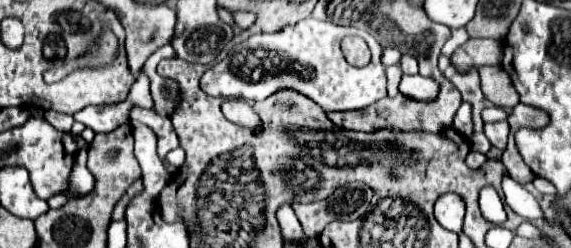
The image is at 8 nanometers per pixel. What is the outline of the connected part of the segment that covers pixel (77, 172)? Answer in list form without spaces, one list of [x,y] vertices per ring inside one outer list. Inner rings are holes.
[[[85,146],[78,152],[76,162],[74,164],[74,174],[72,174],[72,184],[80,196],[86,196],[94,190],[94,176],[87,168],[88,147]]]

